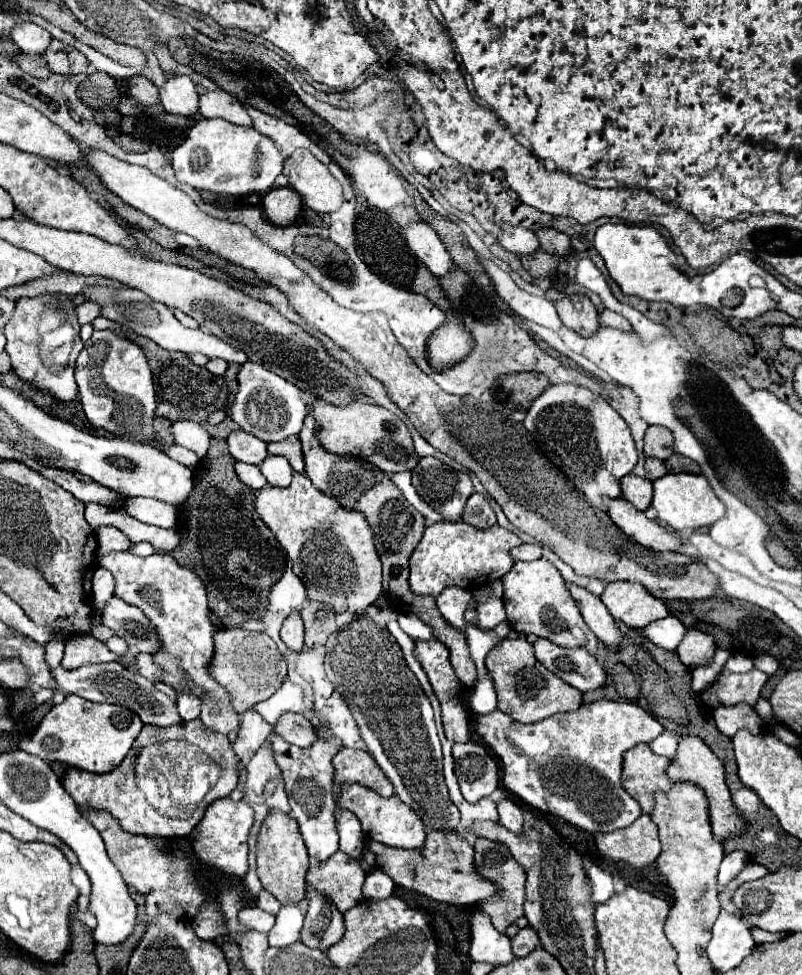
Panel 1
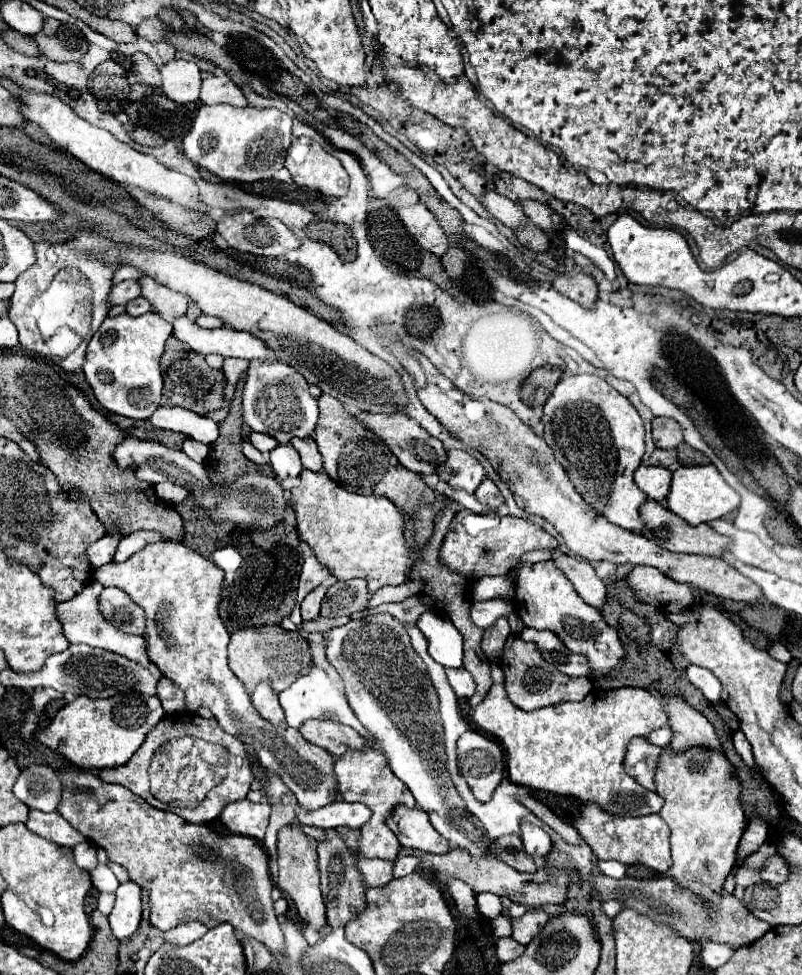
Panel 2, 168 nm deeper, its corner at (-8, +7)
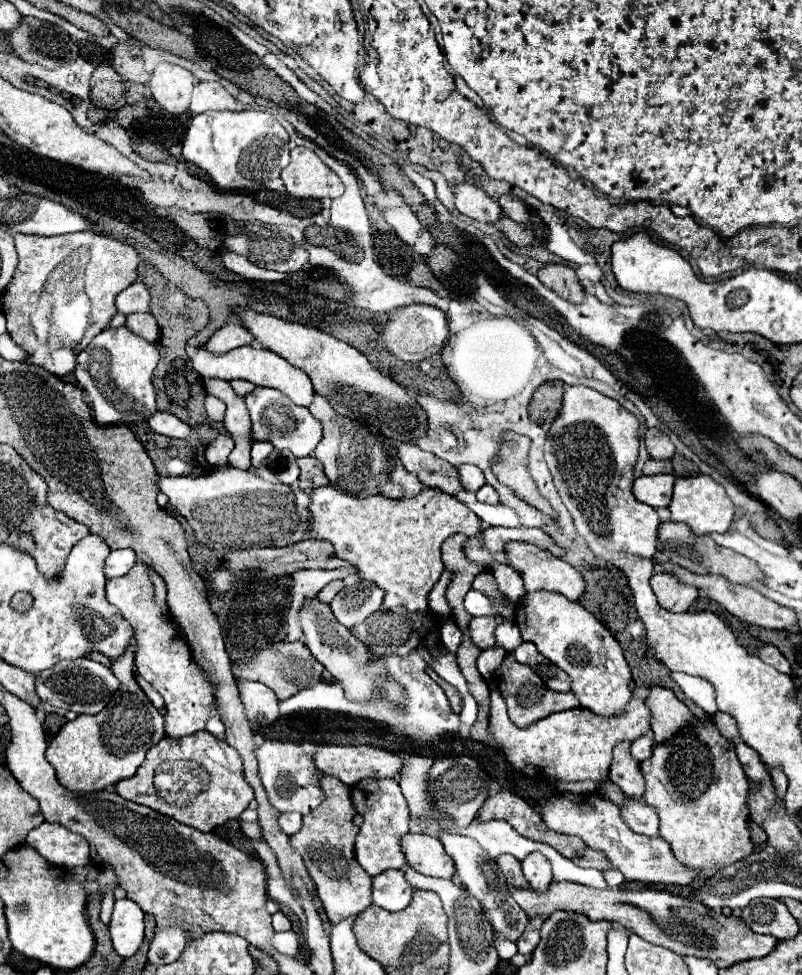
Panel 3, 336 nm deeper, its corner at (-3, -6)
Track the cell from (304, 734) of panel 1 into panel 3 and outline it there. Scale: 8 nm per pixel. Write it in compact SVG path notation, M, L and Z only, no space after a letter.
M320 746L314 764L318 770L322 770L328 776L338 776L344 784L356 786L358 782L366 778L400 778L404 760L388 750L382 748L372 748L372 746Z

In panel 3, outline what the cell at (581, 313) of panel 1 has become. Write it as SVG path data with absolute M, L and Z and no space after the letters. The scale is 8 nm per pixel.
M546 264L538 270L538 280L546 284L550 290L554 290L564 300L578 304L584 300L584 288L580 286L574 268L566 264Z

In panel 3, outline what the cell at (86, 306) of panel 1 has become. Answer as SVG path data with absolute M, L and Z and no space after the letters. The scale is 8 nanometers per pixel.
M134 282L116 296L116 308L122 314L146 312L150 310L150 292L142 282Z

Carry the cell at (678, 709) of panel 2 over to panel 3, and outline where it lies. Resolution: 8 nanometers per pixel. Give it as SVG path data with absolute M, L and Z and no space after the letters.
M648 686L648 698L644 702L650 708L650 728L656 742L666 740L666 736L672 736L672 732L686 728L686 724L694 720L694 714L674 696L670 688Z

